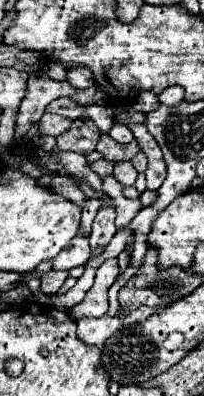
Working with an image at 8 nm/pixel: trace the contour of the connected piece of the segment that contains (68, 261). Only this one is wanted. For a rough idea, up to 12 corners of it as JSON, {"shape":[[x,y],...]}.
{"shape":[[79,227],[77,237],[55,257],[53,269],[69,271],[89,259],[89,239]]}

